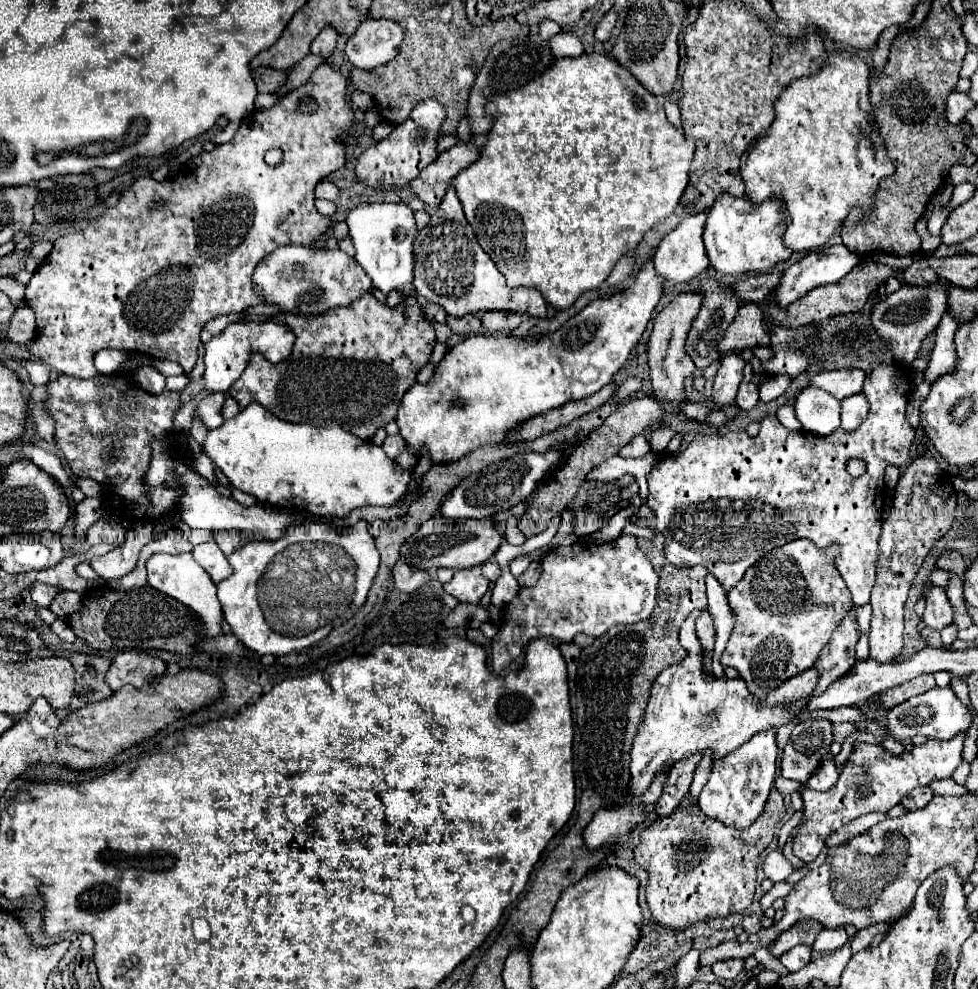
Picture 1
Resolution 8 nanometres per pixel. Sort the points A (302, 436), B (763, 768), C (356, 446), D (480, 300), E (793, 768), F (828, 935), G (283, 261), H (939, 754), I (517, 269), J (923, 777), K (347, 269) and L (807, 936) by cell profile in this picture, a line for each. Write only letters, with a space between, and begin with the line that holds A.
A C
B
D
E
F
G K
H J
I
L

